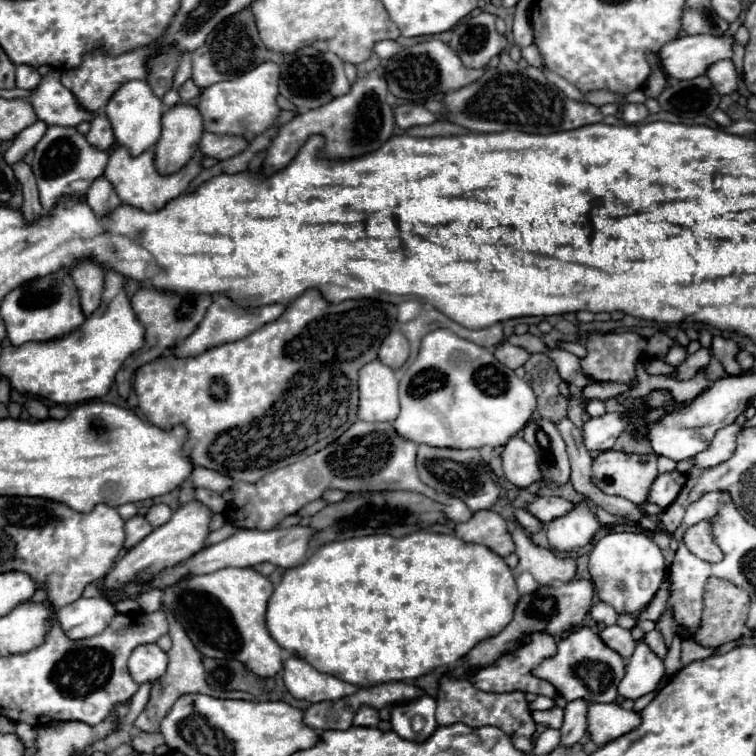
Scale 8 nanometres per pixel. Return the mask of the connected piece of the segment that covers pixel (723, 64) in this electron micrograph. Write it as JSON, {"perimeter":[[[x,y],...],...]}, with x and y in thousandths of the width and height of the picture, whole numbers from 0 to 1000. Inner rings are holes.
{"perimeter":[[[955,78],[955,81],[947,81],[937,89],[934,94],[934,102],[939,102],[939,107],[944,107],[944,118],[950,118],[950,123],[968,123],[974,118],[974,94],[971,94],[971,86],[966,78]]]}

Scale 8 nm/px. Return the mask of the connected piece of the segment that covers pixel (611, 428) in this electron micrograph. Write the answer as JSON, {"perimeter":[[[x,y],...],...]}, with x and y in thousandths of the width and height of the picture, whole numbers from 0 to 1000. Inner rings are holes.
{"perimeter":[[[802,546],[791,554],[780,554],[770,565],[770,581],[775,597],[804,597],[825,570],[825,554],[820,546]]]}

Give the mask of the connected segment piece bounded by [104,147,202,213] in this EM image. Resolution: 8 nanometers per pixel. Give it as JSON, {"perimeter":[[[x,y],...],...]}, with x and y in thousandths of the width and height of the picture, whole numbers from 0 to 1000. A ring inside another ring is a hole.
{"perimeter":[[[153,194],[148,202],[146,202],[146,213],[140,216],[140,224],[138,224],[138,234],[151,245],[151,253],[156,255],[159,266],[164,271],[172,271],[172,274],[180,274],[180,276],[188,276],[188,279],[198,279],[198,282],[206,282],[209,276],[214,276],[217,271],[222,271],[230,261],[238,261],[243,255],[243,250],[249,247],[249,242],[265,229],[265,210],[254,210],[243,224],[238,224],[235,229],[230,231],[222,231],[222,234],[214,234],[206,229],[204,224],[204,205],[201,200],[190,200],[188,205],[183,208],[172,208],[167,197],[161,194]]]}

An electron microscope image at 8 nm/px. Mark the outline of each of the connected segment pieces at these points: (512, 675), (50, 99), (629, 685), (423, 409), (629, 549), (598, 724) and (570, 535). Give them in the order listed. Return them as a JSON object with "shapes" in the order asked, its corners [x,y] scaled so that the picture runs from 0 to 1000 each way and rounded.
{"shapes":[[[[704,837],[704,845],[701,851],[690,853],[688,858],[672,864],[672,866],[664,866],[651,882],[640,882],[635,888],[627,890],[624,901],[632,911],[638,914],[651,914],[651,917],[675,917],[675,914],[690,914],[690,917],[706,917],[706,919],[722,919],[728,925],[735,925],[738,922],[738,914],[733,906],[728,906],[725,901],[717,901],[714,896],[706,893],[706,885],[722,874],[722,869],[733,869],[733,864],[738,861],[738,853],[735,853],[735,845],[730,845],[728,840],[722,837]]],[[[69,91],[56,102],[53,112],[37,128],[50,160],[82,168],[101,168],[108,160],[122,160],[122,149],[103,142],[98,126],[79,110],[79,94]]],[[[852,848],[841,851],[839,866],[831,872],[828,893],[817,906],[817,919],[833,927],[868,914],[878,893],[878,874],[870,872]]],[[[577,435],[558,448],[550,478],[529,504],[529,549],[521,565],[548,586],[598,594],[635,594],[669,589],[709,544],[704,512],[664,483],[646,462],[627,456],[593,435]]],[[[804,705],[783,726],[778,753],[794,795],[810,800],[820,813],[841,813],[865,792],[878,769],[881,739],[862,710],[852,705]]],[[[783,930],[778,938],[778,970],[788,985],[799,985],[847,959],[847,946],[817,930]]],[[[767,665],[751,681],[738,684],[722,694],[728,726],[738,731],[767,729],[783,716],[783,708],[791,697],[794,692],[783,681],[778,665]]]]}

